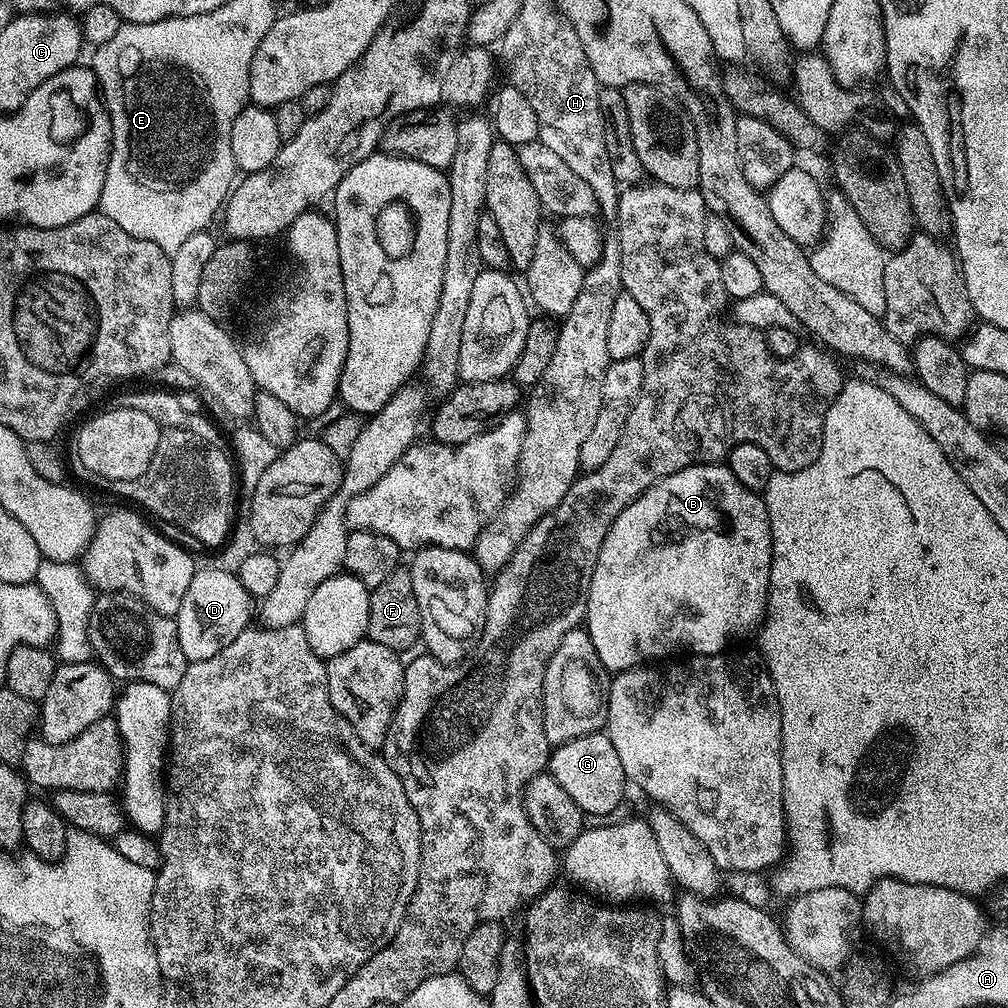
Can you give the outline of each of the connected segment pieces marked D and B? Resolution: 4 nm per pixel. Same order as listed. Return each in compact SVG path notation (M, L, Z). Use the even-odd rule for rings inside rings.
M197 567L194 578L190 578L190 587L186 589L186 595L182 598L182 606L176 611L174 617L182 654L186 654L190 662L214 658L214 654L230 646L230 642L234 642L234 638L238 638L238 634L242 634L242 630L249 627L251 620L248 619L251 616L254 616L254 597L244 588L235 571L227 572L224 568Z
M723 463L691 464L689 468L678 470L656 484L652 484L638 497L618 518L614 518L614 526L610 526L610 534L606 534L606 542L602 542L602 550L598 554L598 562L594 566L594 578L588 591L588 611L586 613L586 631L594 642L594 650L598 650L598 658L609 673L624 672L627 668L638 668L649 662L660 662L663 656L672 656L675 652L688 652L692 656L715 656L723 653L731 640L740 640L757 631L764 623L764 611L768 608L768 583L770 582L770 566L772 565L772 535L770 534L770 518L764 505L763 495L751 492Z

